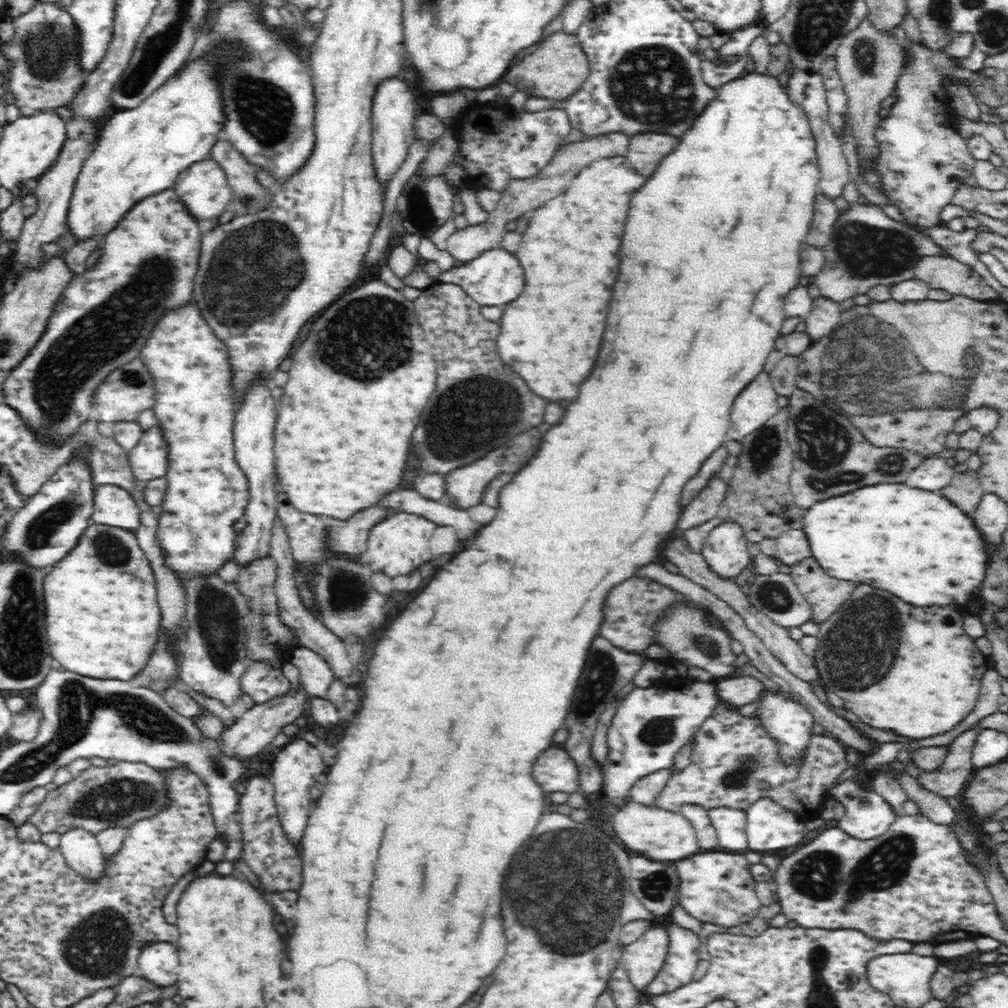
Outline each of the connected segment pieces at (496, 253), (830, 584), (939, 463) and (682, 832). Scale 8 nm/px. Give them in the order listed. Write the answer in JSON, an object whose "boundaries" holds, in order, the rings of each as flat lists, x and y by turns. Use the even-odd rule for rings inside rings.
{"boundaries":[[[504,248,484,251,470,262,442,271,437,280,440,283,448,282,461,286,481,306,504,306,516,300,524,290,524,270,518,262,518,257]],[[813,556,789,568,789,575,798,591,812,607,812,621,820,624,834,616,836,610,848,600,856,584,834,580]],[[924,457,923,463,909,472,906,484,912,488,922,488,936,492,950,484,955,475,952,467,948,466,942,457]],[[630,802,613,816,612,826,616,836,622,840,622,844,628,850,634,850,636,854,646,856,650,860,676,862,676,860,684,860,684,858,700,852,696,833,681,812,662,810,654,807,653,804]]]}

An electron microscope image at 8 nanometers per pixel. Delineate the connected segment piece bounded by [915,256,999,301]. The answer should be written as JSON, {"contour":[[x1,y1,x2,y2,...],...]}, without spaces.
{"contour":[[924,256,918,261,915,268,915,278,925,282,929,288,946,290,951,295,962,295,977,301,990,301,999,299,997,292,989,286,982,276,971,266,967,266,962,261,944,256]]}

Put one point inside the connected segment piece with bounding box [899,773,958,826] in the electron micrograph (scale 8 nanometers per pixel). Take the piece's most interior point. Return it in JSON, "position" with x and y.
{"position":[936,808]}

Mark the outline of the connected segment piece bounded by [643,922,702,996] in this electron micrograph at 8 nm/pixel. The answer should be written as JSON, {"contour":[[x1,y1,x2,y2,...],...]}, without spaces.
{"contour":[[672,922,666,933,669,940,666,960,654,980,644,989,644,996,672,992,692,982,700,964,702,940,698,932]]}

